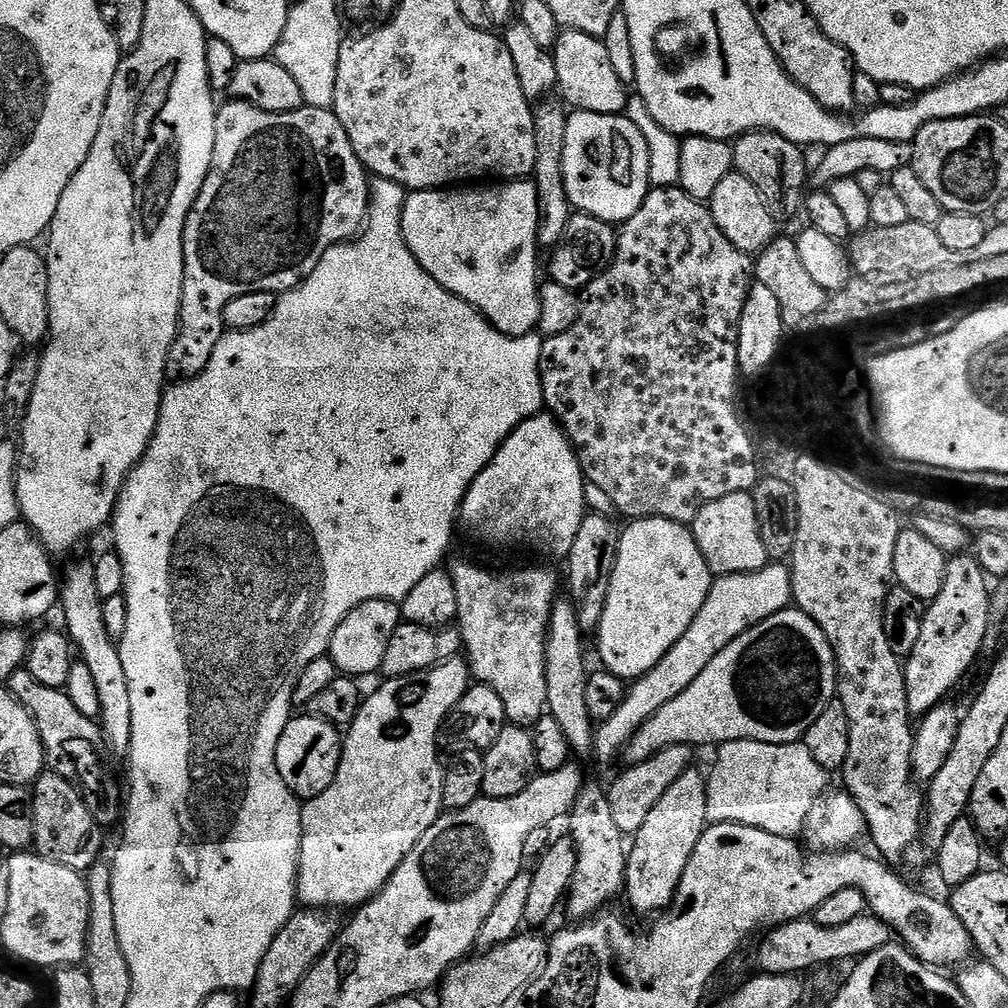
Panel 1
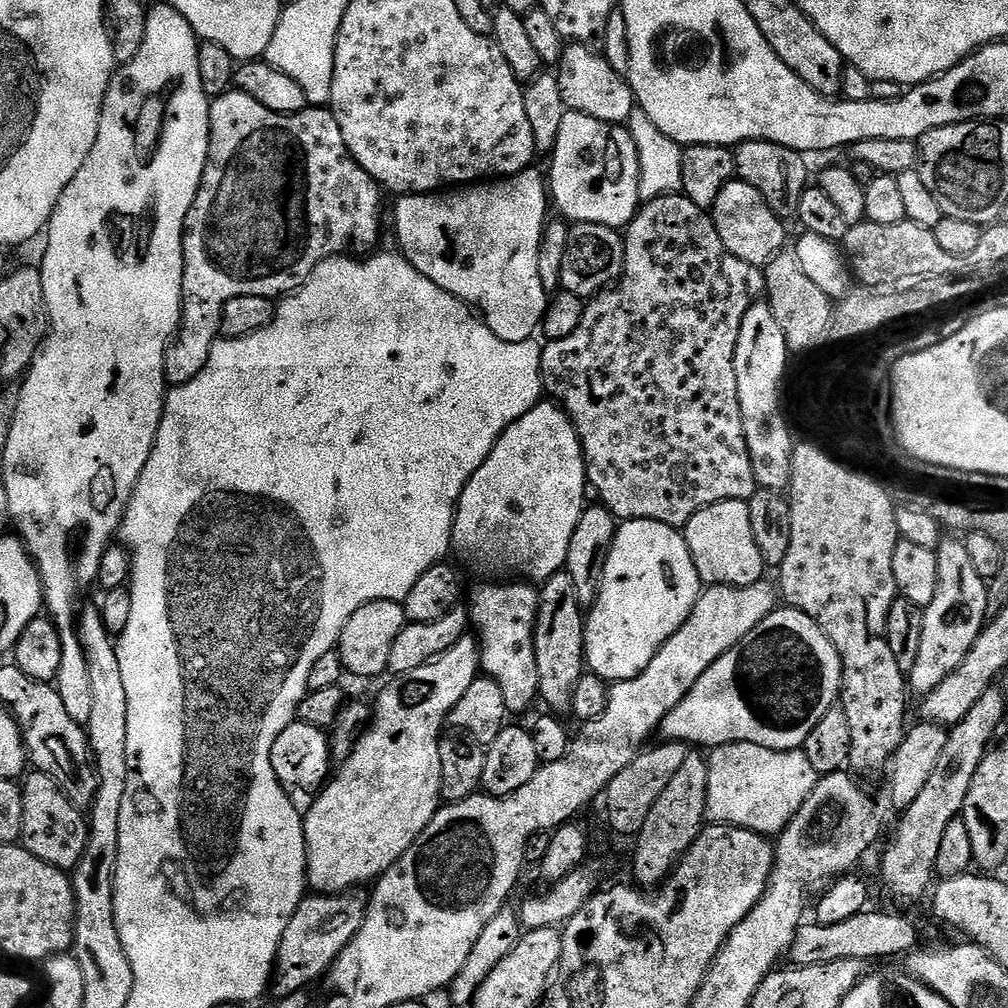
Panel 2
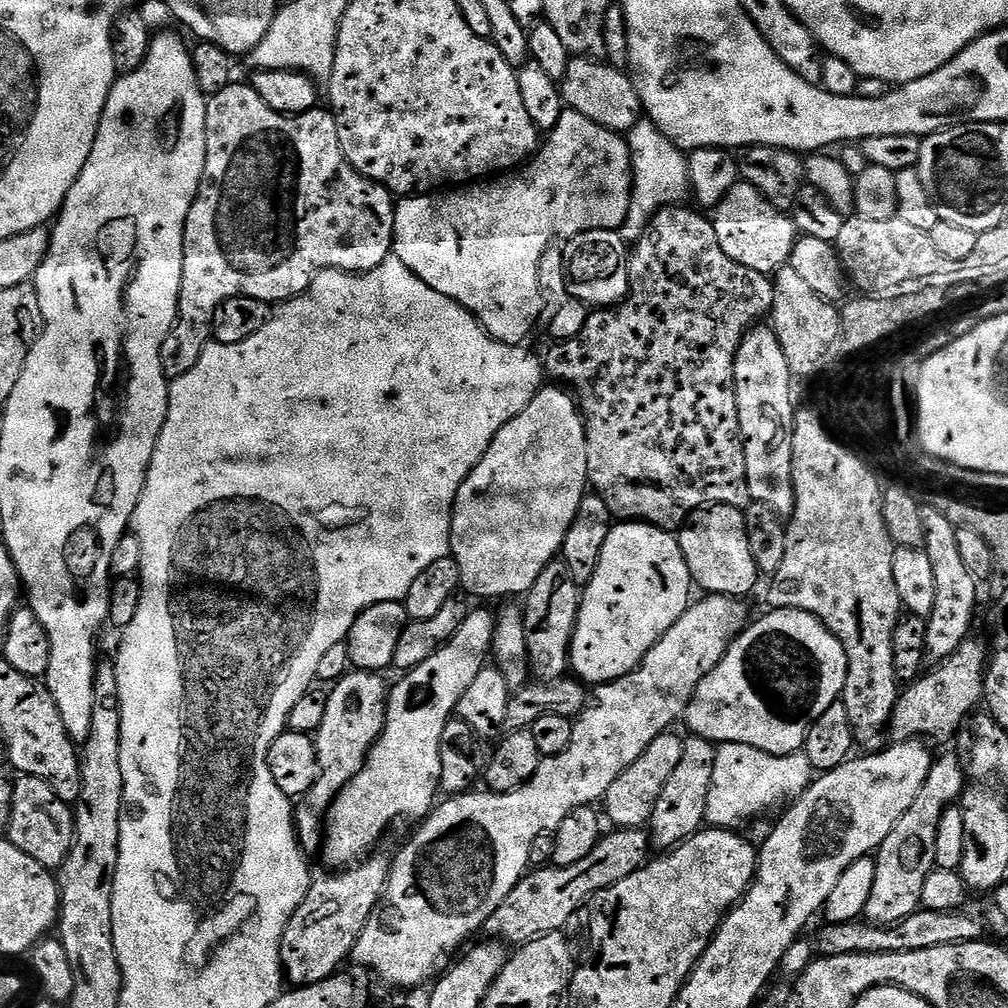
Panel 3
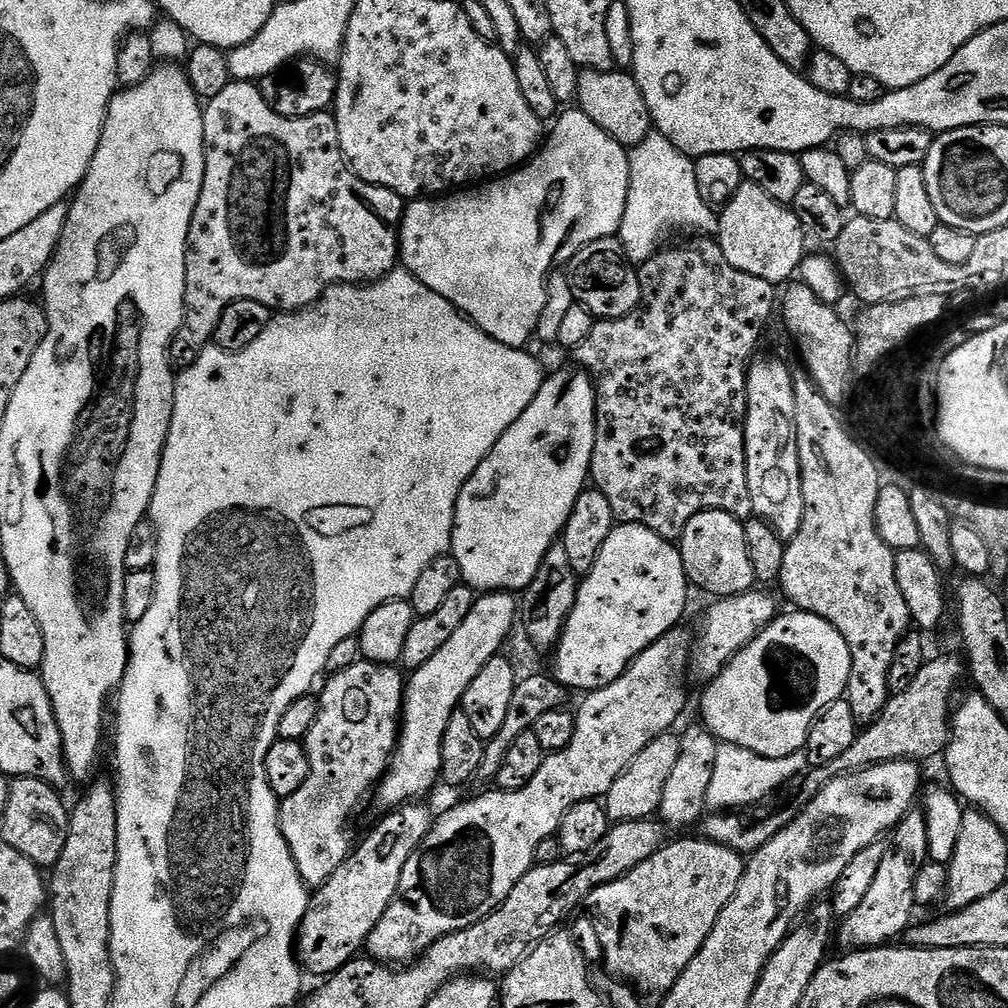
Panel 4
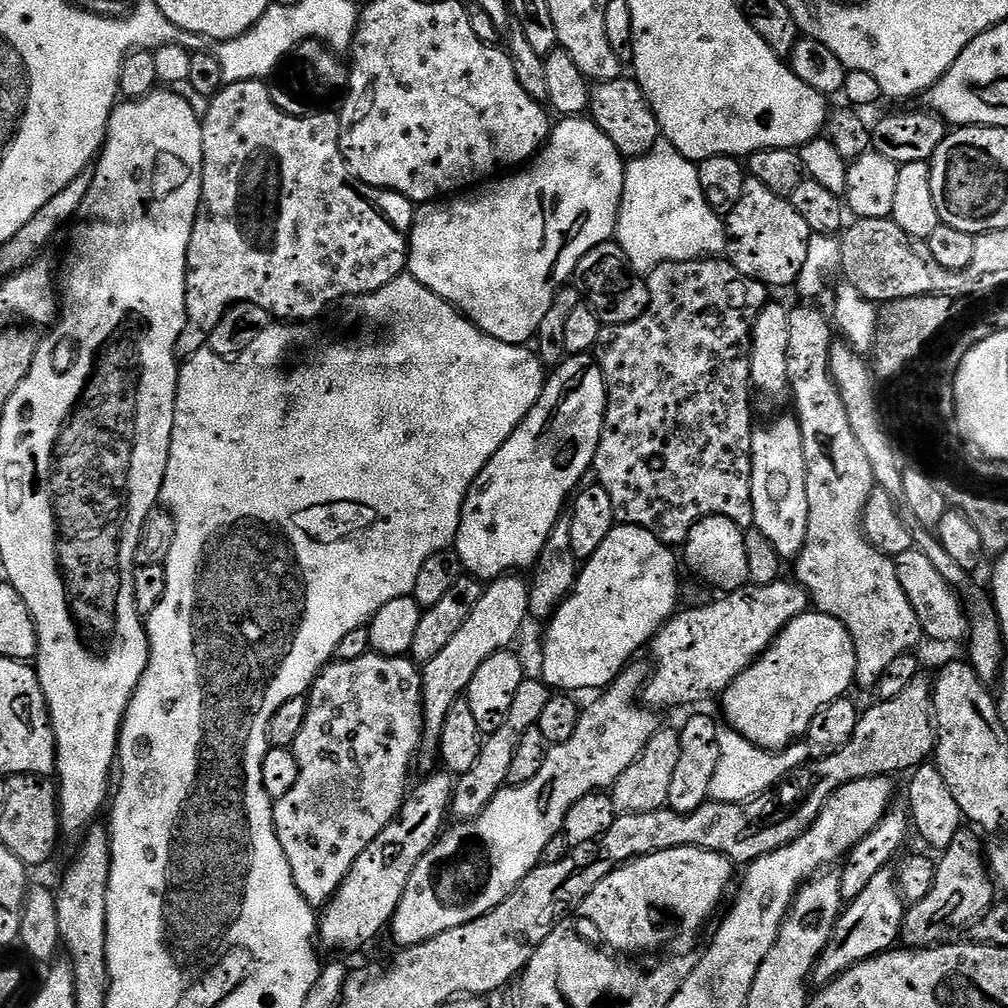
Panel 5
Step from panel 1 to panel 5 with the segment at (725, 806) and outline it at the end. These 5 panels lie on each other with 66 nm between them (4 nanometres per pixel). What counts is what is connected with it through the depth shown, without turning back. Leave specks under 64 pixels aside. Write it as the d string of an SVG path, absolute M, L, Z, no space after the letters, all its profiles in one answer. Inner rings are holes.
M731 730L721 731L720 749L722 758L718 758L718 770L714 770L714 779L710 782L710 797L727 804L745 804L747 800L763 797L767 788L774 787L783 776L810 760L807 743L797 742L778 752L768 752Z

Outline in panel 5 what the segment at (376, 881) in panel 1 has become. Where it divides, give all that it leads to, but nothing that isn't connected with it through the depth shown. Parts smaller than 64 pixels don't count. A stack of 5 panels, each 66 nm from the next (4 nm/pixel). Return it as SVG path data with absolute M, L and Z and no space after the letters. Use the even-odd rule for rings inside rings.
M516 574L501 576L499 580L491 581L485 587L478 606L470 613L470 618L454 634L453 640L430 663L423 665L424 678L424 731L423 739L439 745L442 722L446 722L446 714L455 700L461 699L470 686L470 678L474 678L478 666L490 658L490 654L502 652L513 647L516 635L524 628L524 620L528 614L528 585L527 579L519 580Z

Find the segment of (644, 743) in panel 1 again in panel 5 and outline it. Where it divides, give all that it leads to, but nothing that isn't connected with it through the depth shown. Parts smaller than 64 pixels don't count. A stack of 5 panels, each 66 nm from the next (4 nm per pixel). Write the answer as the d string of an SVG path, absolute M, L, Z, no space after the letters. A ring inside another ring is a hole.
M815 610L803 612L794 618L776 635L772 645L760 655L753 664L722 694L724 700L724 716L728 719L727 727L731 731L742 734L754 746L764 748L768 752L778 752L801 738L807 737L810 722L814 722L814 714L822 710L830 702L849 695L848 687L853 687L856 678L856 655L854 642L838 622L838 618L830 618Z

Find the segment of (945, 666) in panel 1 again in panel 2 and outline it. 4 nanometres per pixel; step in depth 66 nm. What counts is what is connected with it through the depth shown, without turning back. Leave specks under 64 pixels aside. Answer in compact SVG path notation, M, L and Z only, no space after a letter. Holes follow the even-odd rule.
M941 539L935 550L938 558L938 590L934 594L934 602L930 602L930 606L924 609L918 659L914 662L914 670L906 676L909 689L915 695L917 692L920 698L934 690L934 686L939 686L942 678L954 674L954 670L962 666L962 658L970 654L970 646L974 646L989 619L988 584L970 563L970 554L963 539L952 539L956 540Z

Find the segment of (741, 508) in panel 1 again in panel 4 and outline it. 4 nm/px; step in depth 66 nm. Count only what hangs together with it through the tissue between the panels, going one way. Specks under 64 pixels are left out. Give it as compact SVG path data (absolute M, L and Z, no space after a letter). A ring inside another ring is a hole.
M722 510L694 514L694 518L686 522L686 530L682 530L678 547L688 583L693 589L701 588L712 598L753 591L757 578L754 566L750 566L750 550L746 550L746 530L741 517Z

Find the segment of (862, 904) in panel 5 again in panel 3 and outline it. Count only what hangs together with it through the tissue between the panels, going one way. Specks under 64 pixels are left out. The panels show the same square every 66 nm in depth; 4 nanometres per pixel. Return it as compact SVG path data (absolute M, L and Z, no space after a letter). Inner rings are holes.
M954 753L935 757L930 774L926 774L926 782L914 798L910 810L898 818L894 830L886 834L886 842L876 849L874 859L874 890L870 890L870 898L862 913L863 919L870 924L891 926L901 924L907 916L921 911L922 886L926 886L926 878L936 868L934 849L938 843L938 822L942 822L942 814L953 807L966 791L966 764Z

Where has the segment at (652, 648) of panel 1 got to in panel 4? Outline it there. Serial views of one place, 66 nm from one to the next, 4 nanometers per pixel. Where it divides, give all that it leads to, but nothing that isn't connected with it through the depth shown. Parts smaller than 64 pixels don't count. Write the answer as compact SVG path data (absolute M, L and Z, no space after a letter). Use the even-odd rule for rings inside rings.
M620 524L613 528L610 538L606 538L606 542L602 546L602 550L598 554L594 566L589 570L588 575L580 581L580 589L576 595L576 605L574 606L574 610L570 610L568 621L564 627L564 633L560 635L560 640L555 646L556 669L554 669L554 675L556 681L569 690L577 688L580 694L596 692L599 688L610 686L610 682L614 682L619 678L628 668L629 662L634 658L638 658L638 654L642 654L642 650L646 650L651 644L658 642L658 638L662 638L667 632L671 632L673 628L683 621L680 619L683 618L684 607L688 604L688 592L690 593L688 575L682 566L679 547L673 541L663 540L658 534L654 534L654 530L646 530L646 526L642 526L641 524Z

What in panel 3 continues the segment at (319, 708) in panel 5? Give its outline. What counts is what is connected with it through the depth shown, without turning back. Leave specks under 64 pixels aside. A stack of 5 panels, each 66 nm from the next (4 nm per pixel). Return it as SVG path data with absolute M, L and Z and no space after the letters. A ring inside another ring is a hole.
M349 671L337 680L328 692L326 718L314 733L320 777L316 784L302 797L294 808L296 836L305 853L319 853L324 842L324 825L330 806L336 795L362 770L366 758L372 752L376 739L382 734L388 709L389 685L384 685L383 675L374 672Z

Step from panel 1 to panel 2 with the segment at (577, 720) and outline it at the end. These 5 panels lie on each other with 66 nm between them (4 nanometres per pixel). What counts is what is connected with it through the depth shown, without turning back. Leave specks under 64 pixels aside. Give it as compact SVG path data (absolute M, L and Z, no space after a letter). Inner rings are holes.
M568 571L556 572L539 585L540 605L536 611L534 630L534 662L538 662L539 699L549 704L551 711L564 714L574 698L574 686L586 671L584 659L585 609L580 607L574 590L572 575Z

